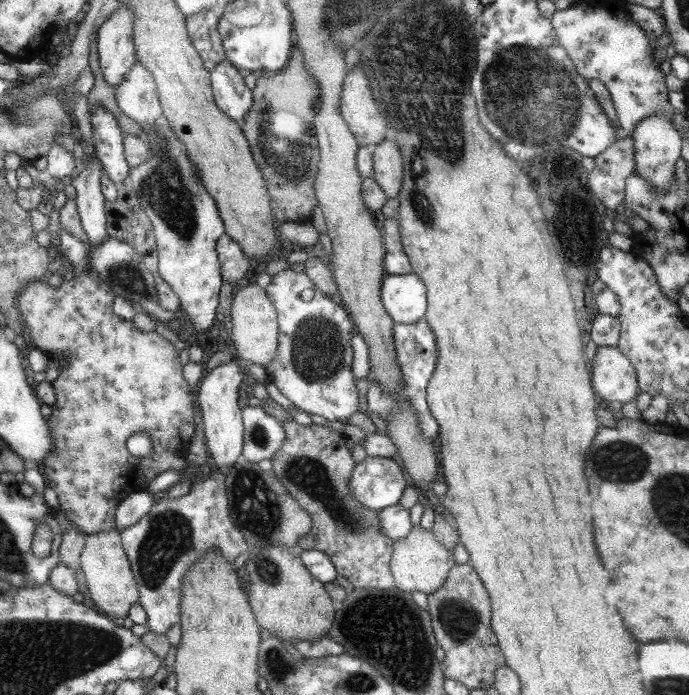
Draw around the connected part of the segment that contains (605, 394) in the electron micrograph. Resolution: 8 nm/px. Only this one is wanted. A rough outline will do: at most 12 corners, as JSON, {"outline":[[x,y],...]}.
{"outline":[[598,346],[594,388],[604,403],[638,396],[634,364],[618,346]]}

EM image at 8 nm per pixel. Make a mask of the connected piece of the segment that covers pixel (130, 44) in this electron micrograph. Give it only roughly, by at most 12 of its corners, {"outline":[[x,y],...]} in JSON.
{"outline":[[133,9],[98,32],[100,68],[114,89],[136,64]]}

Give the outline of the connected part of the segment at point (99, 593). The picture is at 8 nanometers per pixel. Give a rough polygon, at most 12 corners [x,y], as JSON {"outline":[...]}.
{"outline":[[118,530],[89,536],[81,554],[95,607],[129,616],[140,600]]}

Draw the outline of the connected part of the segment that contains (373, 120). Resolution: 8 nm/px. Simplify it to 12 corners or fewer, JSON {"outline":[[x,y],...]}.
{"outline":[[360,68],[342,88],[342,116],[360,146],[380,144],[386,120]]}

